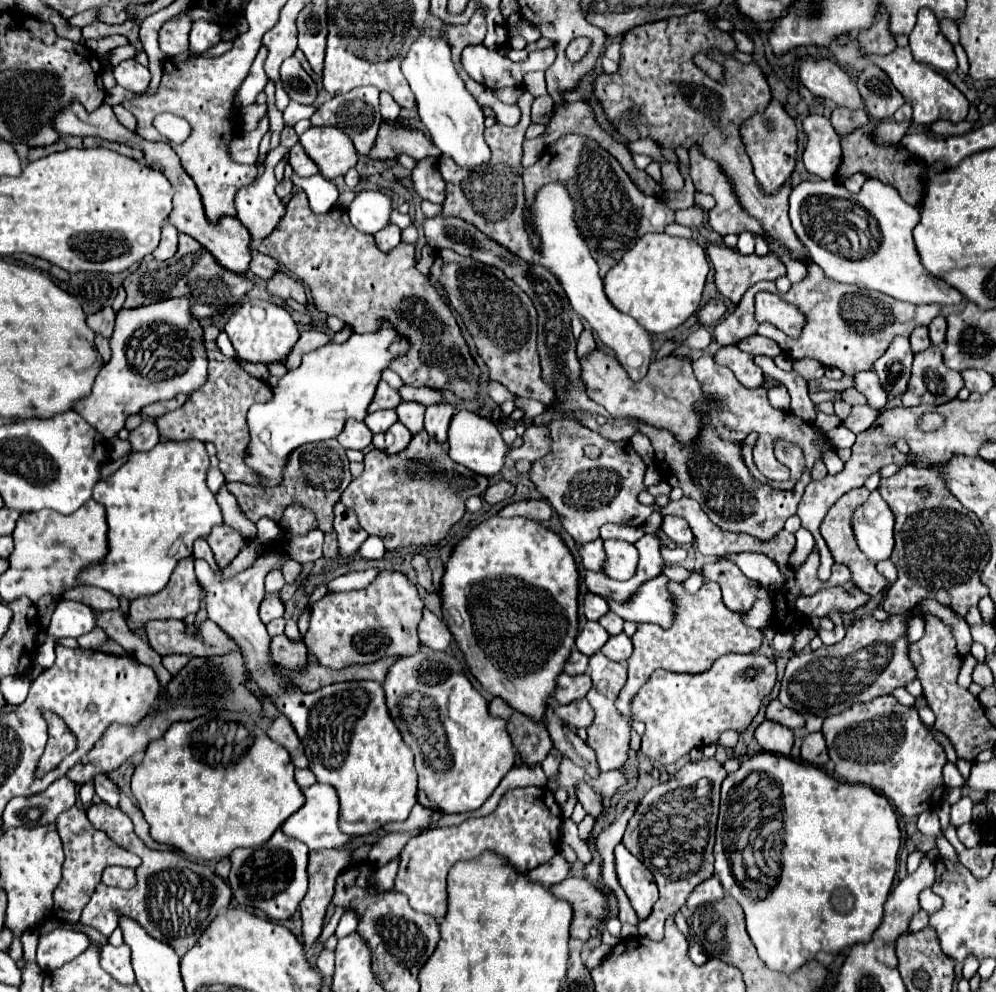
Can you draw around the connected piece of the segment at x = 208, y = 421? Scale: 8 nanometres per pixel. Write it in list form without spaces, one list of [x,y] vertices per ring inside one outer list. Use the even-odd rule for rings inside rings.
[[[214,325],[204,327],[204,343],[208,351],[208,381],[194,391],[188,401],[170,413],[164,413],[156,419],[156,425],[160,427],[160,435],[174,439],[174,441],[186,441],[186,439],[198,439],[198,441],[212,441],[218,449],[220,459],[220,471],[224,473],[226,481],[240,481],[246,485],[260,487],[256,483],[256,475],[248,471],[248,463],[244,463],[244,455],[248,455],[248,421],[246,413],[254,403],[266,403],[272,399],[272,389],[266,381],[260,381],[256,377],[250,377],[244,369],[236,365],[234,359],[222,355],[222,351],[216,345],[218,329]]]

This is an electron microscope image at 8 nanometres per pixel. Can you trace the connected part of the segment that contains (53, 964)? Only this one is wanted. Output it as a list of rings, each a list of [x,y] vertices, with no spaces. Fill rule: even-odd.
[[[54,929],[48,935],[40,937],[38,943],[38,965],[42,971],[54,971],[62,967],[64,963],[72,961],[76,955],[80,955],[84,949],[94,945],[96,941],[80,931],[68,931],[68,929]]]

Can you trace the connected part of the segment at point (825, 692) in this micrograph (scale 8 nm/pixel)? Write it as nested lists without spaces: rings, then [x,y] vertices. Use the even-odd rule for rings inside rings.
[[[924,599],[912,611],[906,611],[902,615],[890,615],[886,621],[878,621],[870,615],[858,617],[856,621],[852,621],[846,631],[846,637],[840,643],[828,647],[822,645],[820,649],[808,653],[796,653],[786,665],[778,699],[784,707],[800,711],[802,715],[828,717],[856,703],[868,703],[880,695],[892,695],[892,691],[898,687],[906,687],[916,679],[916,667],[912,667],[912,661],[908,659],[908,621],[922,613],[940,617],[950,627],[958,643],[960,655],[966,657],[970,653],[972,635],[966,621],[962,621],[962,617],[958,617],[948,605],[936,603],[934,599]],[[876,643],[882,647],[880,653],[856,655],[856,651],[874,647]]]

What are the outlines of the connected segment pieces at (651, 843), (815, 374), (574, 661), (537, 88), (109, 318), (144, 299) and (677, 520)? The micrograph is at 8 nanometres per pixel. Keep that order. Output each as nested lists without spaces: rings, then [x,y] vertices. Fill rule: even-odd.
[[[716,759],[688,761],[676,771],[674,777],[654,785],[642,797],[636,813],[628,821],[622,843],[654,875],[660,889],[660,899],[652,911],[668,913],[664,919],[676,915],[688,895],[704,879],[714,875],[712,847],[716,841],[720,785],[726,775],[726,769]]]
[[[814,359],[794,361],[794,371],[804,379],[820,379],[820,377],[824,377],[824,367]]]
[[[572,649],[572,655],[566,661],[564,673],[568,673],[568,675],[584,675],[586,669],[588,669],[588,657],[582,655],[578,649]]]
[[[534,71],[527,73],[524,76],[524,87],[535,98],[543,95],[548,95],[545,72]]]
[[[104,307],[92,315],[88,315],[88,327],[104,337],[110,337],[112,335],[112,329],[114,329],[114,319],[116,319],[116,313],[112,307]]]
[[[180,235],[180,245],[172,259],[168,261],[156,261],[154,257],[144,259],[138,265],[138,269],[124,279],[122,285],[128,295],[124,307],[142,307],[146,303],[164,301],[170,297],[186,297],[190,301],[192,315],[200,321],[236,309],[242,297],[254,287],[254,281],[248,279],[246,275],[232,275],[230,271],[224,271],[224,267],[220,267],[220,263],[216,263],[216,259],[212,259],[212,255],[208,255],[208,251],[204,251],[204,247],[196,243],[196,239],[192,239],[190,235]]]
[[[666,515],[662,521],[662,531],[678,545],[692,545],[692,541],[694,541],[694,535],[692,535],[692,529],[688,527],[688,521],[682,517]]]

